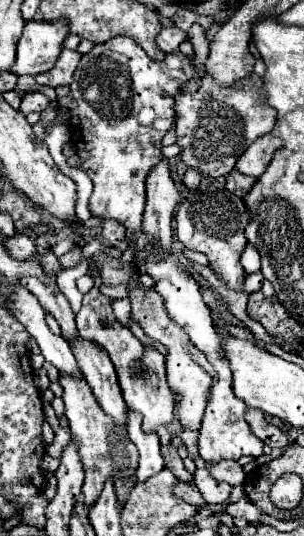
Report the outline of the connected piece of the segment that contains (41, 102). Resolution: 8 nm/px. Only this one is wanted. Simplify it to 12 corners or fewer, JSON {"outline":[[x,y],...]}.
{"outline":[[26,93],[20,111],[44,111],[48,99],[42,93]]}

